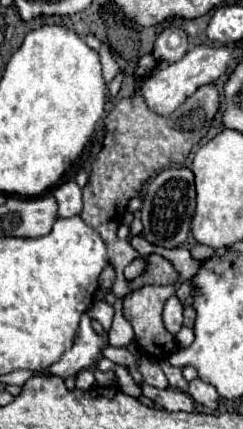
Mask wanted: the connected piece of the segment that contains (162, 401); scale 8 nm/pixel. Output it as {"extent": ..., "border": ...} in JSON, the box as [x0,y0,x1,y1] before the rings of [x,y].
{"extent":[139,382,195,412],"border":[[[139,382],[139,388],[141,388],[141,394],[145,398],[153,400],[155,404],[163,406],[169,412],[193,412],[195,410],[193,400],[185,392],[181,392],[181,390],[173,390],[173,388],[159,390],[159,388],[149,386],[147,382]]]}

